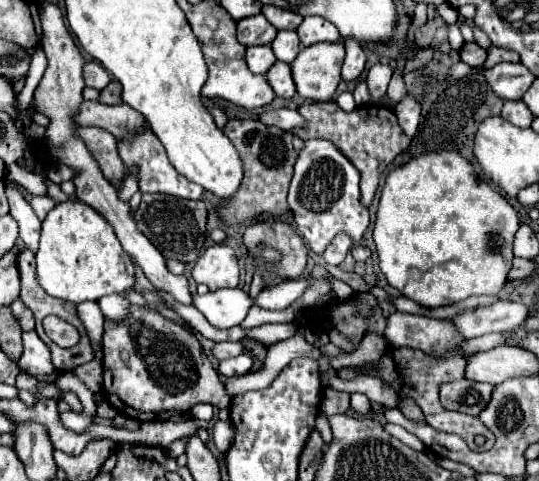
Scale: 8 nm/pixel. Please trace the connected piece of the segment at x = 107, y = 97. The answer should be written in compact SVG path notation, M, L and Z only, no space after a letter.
M110 81L104 91L100 91L100 103L104 105L120 105L122 103L122 89L118 87L118 81Z

